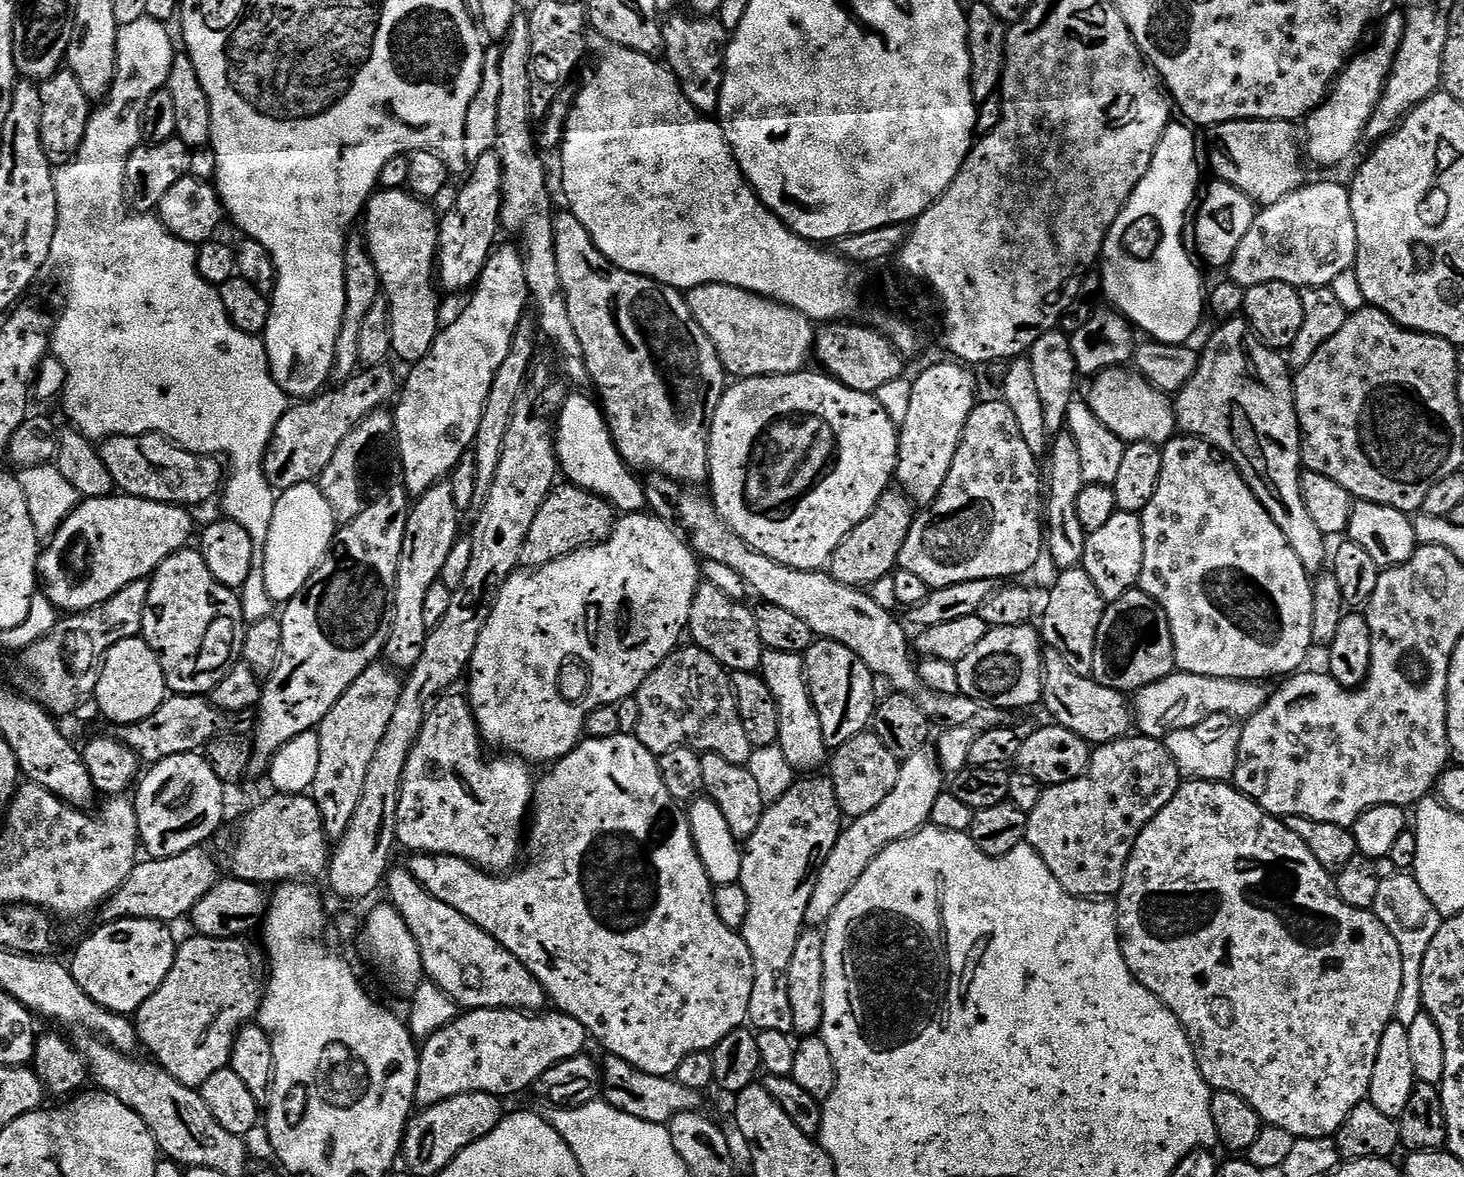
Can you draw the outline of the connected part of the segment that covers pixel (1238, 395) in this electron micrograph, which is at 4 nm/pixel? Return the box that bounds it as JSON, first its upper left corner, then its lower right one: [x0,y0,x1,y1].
[1174,318,1330,574]

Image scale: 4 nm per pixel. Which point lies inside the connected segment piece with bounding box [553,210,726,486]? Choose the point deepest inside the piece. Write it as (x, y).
(660, 379)

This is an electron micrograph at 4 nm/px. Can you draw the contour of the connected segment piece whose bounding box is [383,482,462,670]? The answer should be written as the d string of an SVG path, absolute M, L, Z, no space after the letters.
M451 483L436 484L413 504L416 505L413 508L411 505L407 513L406 538L396 571L396 597L392 600L388 642L383 651L386 660L388 656L387 663L396 670L410 670L418 658L422 658L424 643L430 631L425 617L426 590L430 590L430 586L441 579L443 566L461 535L462 514L454 506Z

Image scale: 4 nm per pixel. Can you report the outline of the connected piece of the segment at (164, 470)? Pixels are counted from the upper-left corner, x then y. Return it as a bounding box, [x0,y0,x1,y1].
[98,432,226,509]

